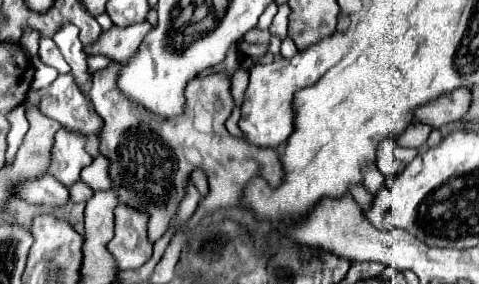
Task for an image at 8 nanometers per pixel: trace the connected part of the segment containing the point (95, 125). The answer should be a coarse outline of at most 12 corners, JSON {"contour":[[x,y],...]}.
{"contour":[[60,75],[24,105],[80,135],[102,133],[102,117],[74,77]]}

